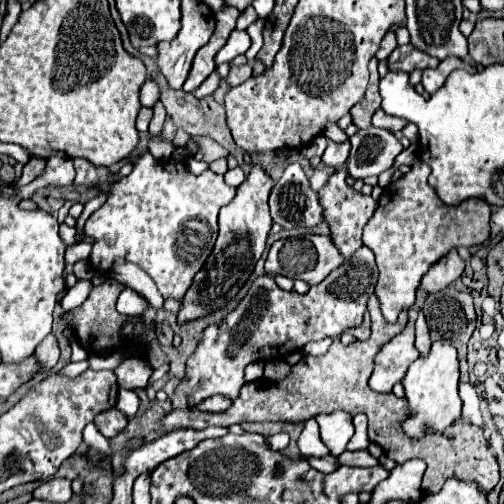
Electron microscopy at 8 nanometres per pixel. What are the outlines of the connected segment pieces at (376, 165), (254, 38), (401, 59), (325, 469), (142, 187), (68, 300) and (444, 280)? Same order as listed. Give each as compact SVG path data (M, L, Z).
M375 126L359 130L349 138L349 142L351 154L347 160L347 168L353 178L379 176L383 170L389 170L393 166L397 154L401 154L403 150L393 132Z
M259 18L257 22L253 22L253 24L247 28L247 32L249 32L249 36L251 36L251 46L245 53L245 56L249 64L253 64L257 52L259 52L261 46L263 46L263 20Z
M405 44L405 46L397 46L391 56L389 56L389 70L403 70L403 72L413 72L415 68L435 68L439 64L439 60L435 60L433 56L427 56L425 52L419 52L417 48L413 48L413 44Z
M307 456L307 462L311 462L311 466L313 466L317 472L323 472L323 474L329 474L329 472L333 472L333 470L339 466L337 458L333 458L333 456L323 456L323 458Z
M143 152L137 162L133 164L133 170L129 176L121 178L115 184L109 184L109 172L103 166L87 164L87 160L75 158L73 160L77 176L75 182L95 182L99 190L107 190L109 198L107 202L91 214L91 218L85 222L85 236L93 238L93 252L91 252L91 264L95 270L107 272L115 258L125 258L137 266L141 266L157 284L159 292L167 296L175 296L181 300L187 292L187 288L193 284L195 274L203 268L205 260L209 258L213 244L217 240L217 212L221 206L225 206L229 200L233 200L237 188L227 186L221 174L215 174L211 170L205 170L201 174L191 174L183 162L169 158L169 160L157 160L151 156L151 152Z
M79 280L73 288L69 288L69 292L65 294L65 298L61 300L61 308L65 312L73 312L73 308L79 308L87 300L91 288L93 286L91 286L89 280Z
M453 248L447 256L439 258L437 264L433 264L427 274L421 280L421 288L427 292L439 292L453 284L457 278L461 278L465 270L465 262L459 258L457 250Z

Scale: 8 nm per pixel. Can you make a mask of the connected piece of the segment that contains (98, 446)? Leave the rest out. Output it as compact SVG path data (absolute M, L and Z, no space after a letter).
M93 422L89 423L83 430L83 441L90 447L102 453L111 454L109 440L106 439L96 428Z

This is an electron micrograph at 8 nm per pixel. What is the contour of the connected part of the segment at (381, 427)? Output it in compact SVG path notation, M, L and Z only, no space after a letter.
M373 294L367 302L367 310L371 310L371 336L363 342L353 342L343 346L339 340L333 340L331 348L323 356L303 356L289 372L289 376L281 382L273 380L257 380L249 382L241 388L239 398L225 412L201 412L201 410L173 410L163 418L163 426L167 430L175 428L195 428L203 430L207 426L231 426L243 422L305 422L319 412L335 412L345 410L351 416L365 412L371 422L369 438L379 444L383 452L403 464L411 458L421 458L427 462L427 470L423 476L423 494L435 494L441 490L443 482L449 476L457 476L461 480L477 480L483 492L491 492L499 482L499 464L489 452L489 442L483 434L483 426L469 424L465 418L455 420L447 432L427 432L423 438L411 438L403 432L403 420L407 420L407 400L397 398L395 394L381 394L369 388L369 376L373 372L373 358L381 344L389 342L395 334L403 330L403 324L387 324L383 314L379 312L379 300Z

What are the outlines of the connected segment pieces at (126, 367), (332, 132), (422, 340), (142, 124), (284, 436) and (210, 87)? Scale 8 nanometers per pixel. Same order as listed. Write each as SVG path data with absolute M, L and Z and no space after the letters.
M127 358L121 362L121 366L117 366L115 370L117 376L117 384L125 390L145 390L149 386L149 378L153 374L151 364L145 358Z
M327 124L323 128L323 136L329 138L329 140L333 140L333 142L345 142L347 140L347 136L343 134L343 130L337 124Z
M419 312L417 322L415 322L415 346L421 352L421 356L427 356L429 346L431 346L431 338L429 338L429 326L425 322L423 312Z
M141 107L136 119L136 128L139 132L145 132L148 130L152 115L152 109L147 107Z
M277 432L273 436L269 436L269 448L271 450L283 450L289 444L289 434L287 432Z
M213 72L193 94L195 94L195 98L205 98L205 96L211 96L217 90L217 86L219 86L219 74Z

